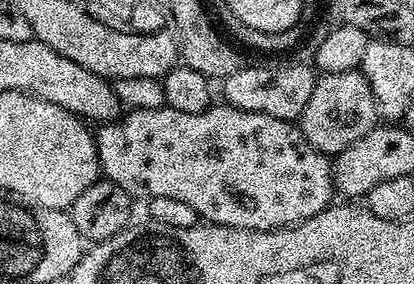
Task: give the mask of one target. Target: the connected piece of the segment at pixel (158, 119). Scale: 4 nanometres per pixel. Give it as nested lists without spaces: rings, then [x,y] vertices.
[[[210,105],[203,113],[179,113],[179,109],[171,109],[163,106],[159,109],[139,109],[129,111],[113,120],[112,123],[102,123],[96,128],[97,159],[101,163],[101,175],[109,182],[119,185],[134,200],[148,201],[155,197],[175,197],[175,201],[184,201],[191,205],[195,213],[202,220],[238,227],[239,229],[251,229],[252,231],[280,231],[283,227],[291,227],[295,223],[302,223],[304,219],[315,217],[323,208],[330,206],[334,198],[333,169],[330,156],[316,151],[314,147],[303,137],[300,126],[294,125],[287,119],[267,117],[263,113],[251,113],[238,107],[228,105]]]

